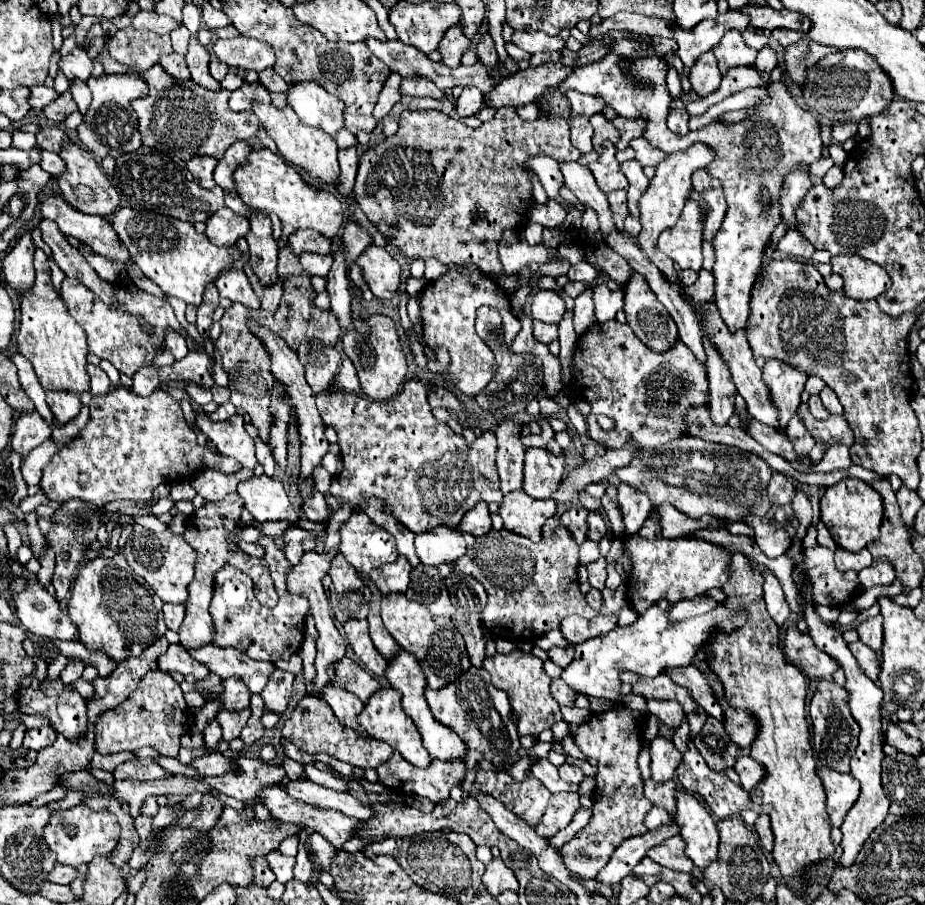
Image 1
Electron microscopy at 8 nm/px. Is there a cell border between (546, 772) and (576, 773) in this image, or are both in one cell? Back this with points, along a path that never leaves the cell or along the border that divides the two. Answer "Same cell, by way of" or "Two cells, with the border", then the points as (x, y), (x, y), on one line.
Two cells, with the border (558, 768), (559, 776), (564, 781), (577, 785)

